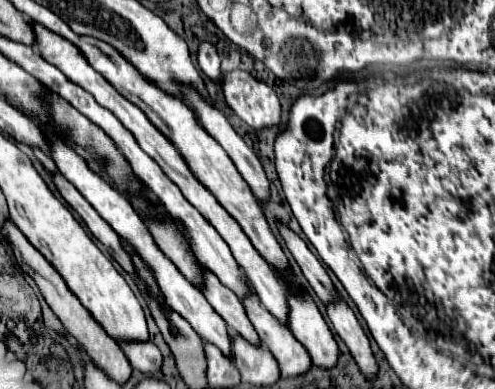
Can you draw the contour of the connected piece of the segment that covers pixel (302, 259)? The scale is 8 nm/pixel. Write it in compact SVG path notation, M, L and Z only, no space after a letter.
M278 222L278 236L284 240L286 250L294 256L296 264L300 266L302 274L306 276L308 284L310 284L312 290L318 294L318 298L320 298L322 302L332 300L336 288L334 288L332 280L328 278L328 274L326 274L324 266L320 264L320 260L308 250L306 242L304 242L302 238L298 238L298 236L296 236L286 224L282 224L282 222Z

